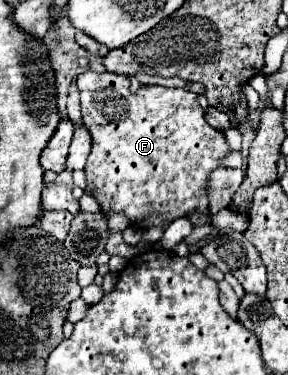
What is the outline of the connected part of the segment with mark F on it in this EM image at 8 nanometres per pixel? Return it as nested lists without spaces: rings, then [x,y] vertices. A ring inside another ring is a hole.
[[[84,72],[78,76],[78,88],[82,98],[82,120],[92,134],[92,152],[86,162],[88,194],[94,194],[106,216],[124,212],[136,226],[156,226],[172,222],[192,210],[206,210],[206,182],[208,174],[220,166],[220,158],[228,152],[228,142],[222,132],[212,128],[204,120],[204,110],[198,104],[198,94],[186,88],[162,88],[140,86],[138,92],[130,92],[130,80],[124,74],[114,72]]]

